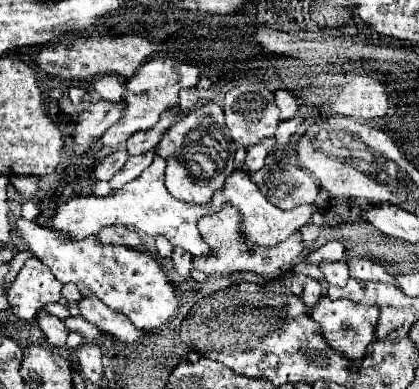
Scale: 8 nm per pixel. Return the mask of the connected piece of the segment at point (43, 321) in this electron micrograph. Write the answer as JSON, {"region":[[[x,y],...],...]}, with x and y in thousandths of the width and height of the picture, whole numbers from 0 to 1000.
{"region":[[[98,810],[93,815],[93,841],[98,851],[107,856],[112,866],[112,882],[126,887],[126,892],[155,892],[155,877],[160,877],[160,856],[165,846],[155,841],[155,830],[126,810]]]}

